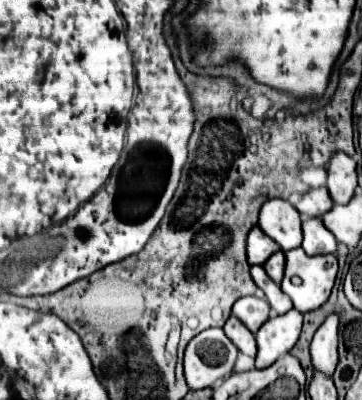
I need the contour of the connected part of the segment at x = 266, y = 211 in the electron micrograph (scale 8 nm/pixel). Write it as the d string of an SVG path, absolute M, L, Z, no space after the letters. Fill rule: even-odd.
M271 198L263 204L259 214L259 228L275 240L283 252L299 248L303 234L301 234L301 218L299 212L281 198Z

